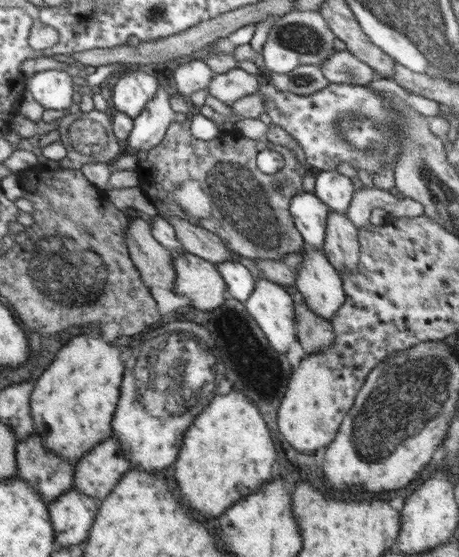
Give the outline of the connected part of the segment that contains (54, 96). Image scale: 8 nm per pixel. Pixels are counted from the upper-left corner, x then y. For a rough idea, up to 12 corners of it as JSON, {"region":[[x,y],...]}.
{"region":[[49,69],[28,73],[26,89],[49,114],[72,104],[72,76]]}

